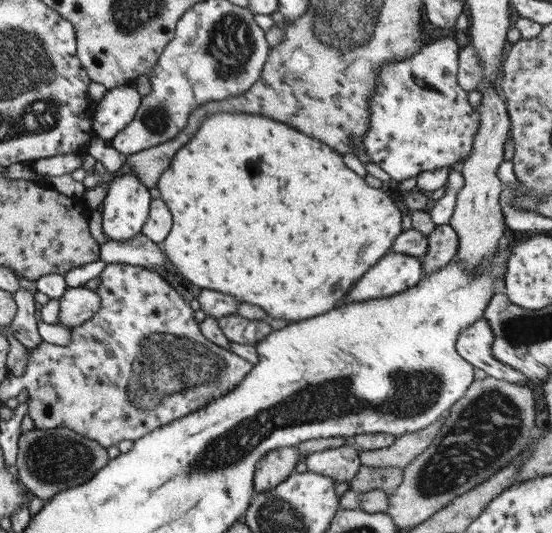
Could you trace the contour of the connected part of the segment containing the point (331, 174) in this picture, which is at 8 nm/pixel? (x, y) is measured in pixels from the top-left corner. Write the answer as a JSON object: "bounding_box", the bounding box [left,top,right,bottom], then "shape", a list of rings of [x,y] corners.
{"bounding_box":[155,112,403,322],"shape":[[[217,112],[207,115],[190,141],[172,156],[170,165],[160,174],[155,188],[160,191],[162,201],[173,215],[171,232],[159,245],[168,257],[168,261],[174,265],[175,271],[201,289],[220,291],[239,299],[241,303],[259,305],[268,313],[270,319],[298,322],[334,309],[354,283],[388,253],[393,241],[403,232],[401,213],[394,207],[388,191],[368,186],[364,178],[344,164],[342,155],[335,149],[299,132],[287,123],[263,115],[240,112]]]}

